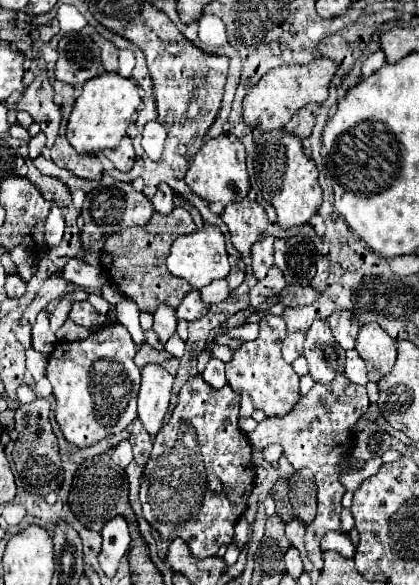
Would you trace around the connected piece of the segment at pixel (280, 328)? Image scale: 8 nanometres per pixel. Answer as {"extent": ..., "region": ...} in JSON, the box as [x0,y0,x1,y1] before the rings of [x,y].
{"extent":[225,313,299,417],"region":[[[265,313],[259,321],[259,337],[249,343],[241,343],[239,349],[233,349],[233,359],[225,365],[227,385],[237,393],[247,393],[253,399],[255,409],[263,409],[267,417],[289,413],[299,401],[299,375],[289,363],[281,357],[281,343],[287,335],[287,323],[283,315]]]}

